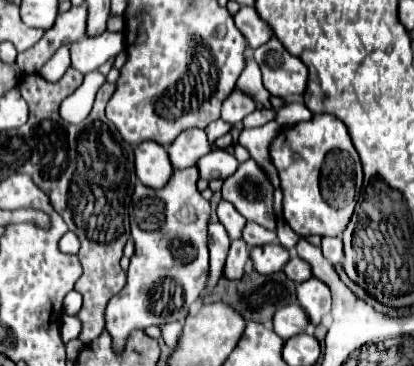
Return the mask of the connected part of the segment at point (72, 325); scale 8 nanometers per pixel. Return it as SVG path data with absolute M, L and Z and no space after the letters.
M63 316L61 318L61 340L69 342L73 338L77 338L81 332L81 322L77 322L77 318L73 316Z

